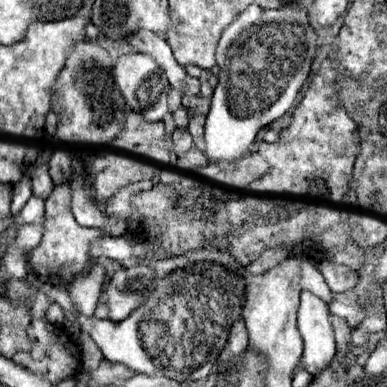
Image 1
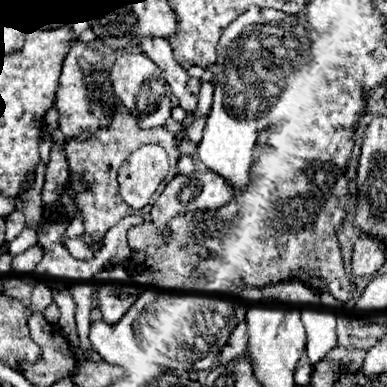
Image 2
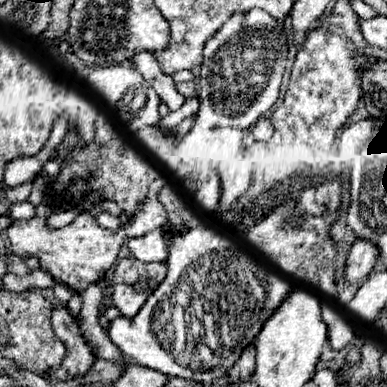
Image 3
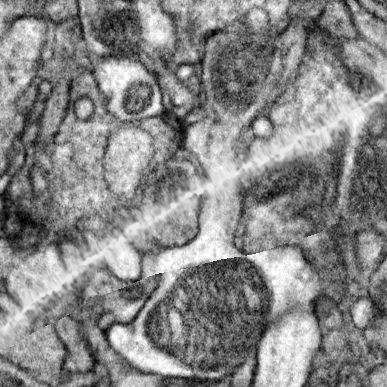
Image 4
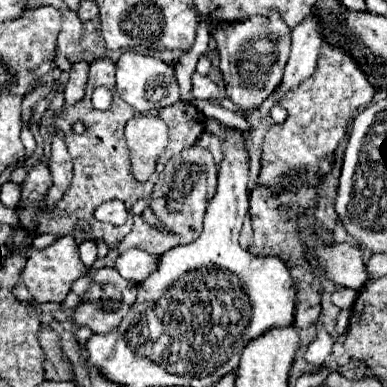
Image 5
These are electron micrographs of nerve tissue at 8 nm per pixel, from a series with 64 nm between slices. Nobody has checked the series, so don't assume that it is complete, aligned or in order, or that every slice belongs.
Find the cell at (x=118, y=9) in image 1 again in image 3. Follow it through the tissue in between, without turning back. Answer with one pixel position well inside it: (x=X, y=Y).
(x=113, y=20)

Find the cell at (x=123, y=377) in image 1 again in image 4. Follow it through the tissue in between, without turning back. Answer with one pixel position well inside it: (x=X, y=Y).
(x=85, y=381)

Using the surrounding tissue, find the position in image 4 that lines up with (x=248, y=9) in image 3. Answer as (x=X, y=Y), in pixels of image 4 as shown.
(x=248, y=7)

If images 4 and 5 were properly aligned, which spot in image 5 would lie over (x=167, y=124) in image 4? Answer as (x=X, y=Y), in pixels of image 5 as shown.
(x=185, y=114)

